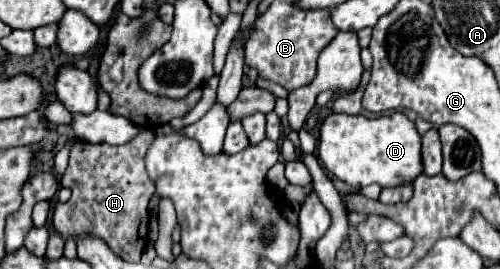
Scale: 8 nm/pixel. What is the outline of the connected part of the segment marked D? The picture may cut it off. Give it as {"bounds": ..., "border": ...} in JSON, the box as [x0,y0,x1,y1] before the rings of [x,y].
{"bounds":[318,112,422,190],"border":[[[402,112],[392,116],[366,118],[350,114],[328,114],[320,124],[318,156],[328,172],[338,180],[360,190],[368,184],[396,186],[400,182],[410,182],[422,172],[420,158],[420,134]]]}

